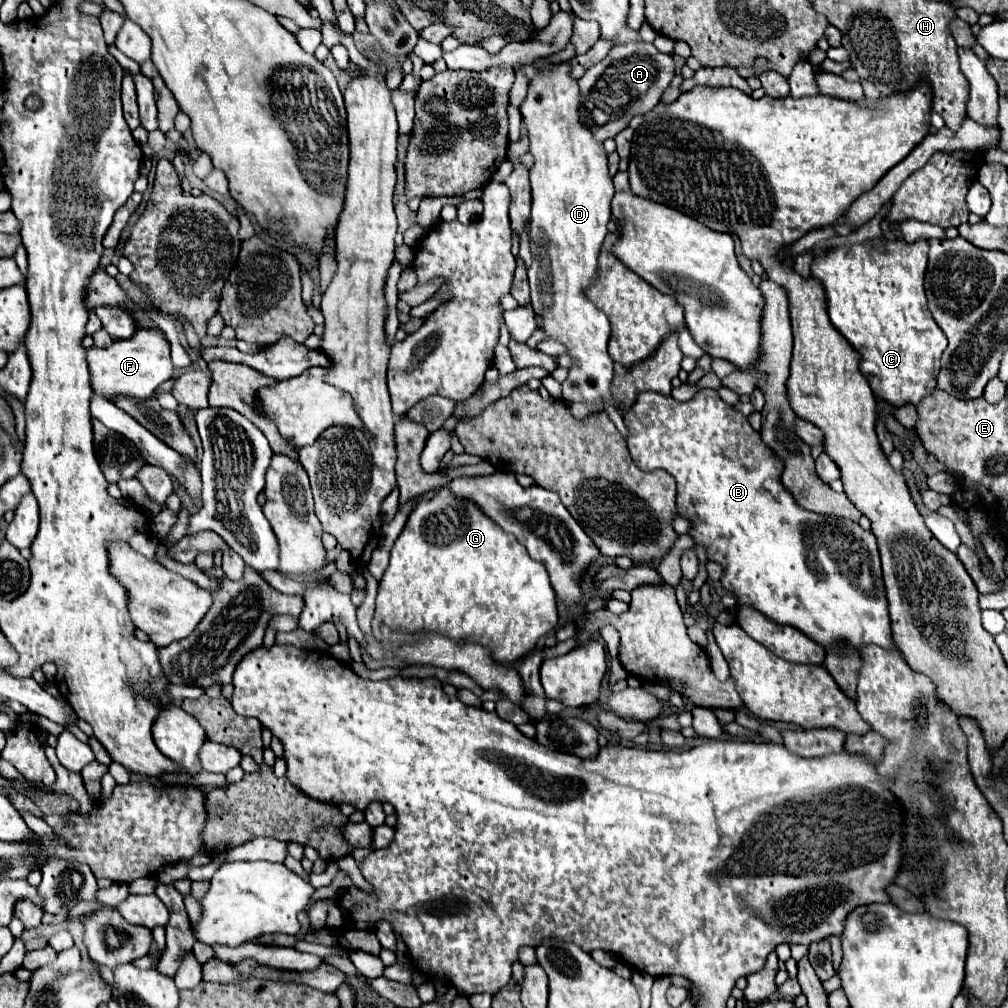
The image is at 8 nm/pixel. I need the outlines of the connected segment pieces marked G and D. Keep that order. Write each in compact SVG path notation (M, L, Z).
M448 488L428 502L418 502L408 516L408 522L390 552L390 566L378 584L378 596L372 618L372 632L376 638L382 640L380 626L388 626L396 634L438 632L458 642L482 644L498 664L510 664L534 650L536 642L556 628L558 622L556 596L546 576L546 568L536 560L530 560L526 548L522 548L514 536L502 532L502 528L498 528L498 524L494 524L476 504L454 498Z
M560 62L560 64L544 64L540 68L536 68L536 76L528 82L528 94L520 104L520 114L522 120L528 128L528 140L530 140L530 154L534 156L534 166L530 168L530 184L532 184L532 224L530 224L530 250L532 250L532 266L528 270L528 280L530 280L530 292L532 292L532 308L536 314L540 314L544 318L542 330L546 332L546 338L554 338L558 342L562 342L568 348L568 354L572 356L574 364L568 372L568 378L562 384L562 398L566 402L594 402L594 400L602 400L602 404L612 404L616 406L612 394L610 394L610 384L612 384L612 358L608 356L608 338L610 338L610 322L608 316L604 312L600 312L586 296L584 296L584 288L590 286L590 282L594 280L596 272L598 272L598 256L600 256L600 248L602 242L608 234L608 224L612 220L612 212L610 212L610 202L614 196L614 184L612 178L608 176L608 160L606 160L606 150L602 146L602 142L598 142L592 132L580 122L580 88L578 88L578 80L572 78L570 74L570 62Z

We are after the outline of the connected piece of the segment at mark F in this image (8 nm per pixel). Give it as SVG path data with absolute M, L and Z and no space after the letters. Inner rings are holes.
M136 330L128 340L114 340L108 348L88 348L86 360L90 366L90 382L96 396L114 400L114 396L132 396L146 400L154 390L172 378L174 364L170 360L170 344L162 332Z

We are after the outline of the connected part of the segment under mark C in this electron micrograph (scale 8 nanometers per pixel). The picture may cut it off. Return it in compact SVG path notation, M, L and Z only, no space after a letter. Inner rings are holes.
M884 240L886 252L878 252L864 242L852 248L834 248L828 254L814 258L812 276L826 288L828 314L834 328L860 352L862 372L872 382L874 396L882 402L900 408L904 404L918 404L936 388L936 374L940 372L940 356L948 344L944 332L934 322L924 292L924 272L928 256L928 240L906 244L904 240Z

